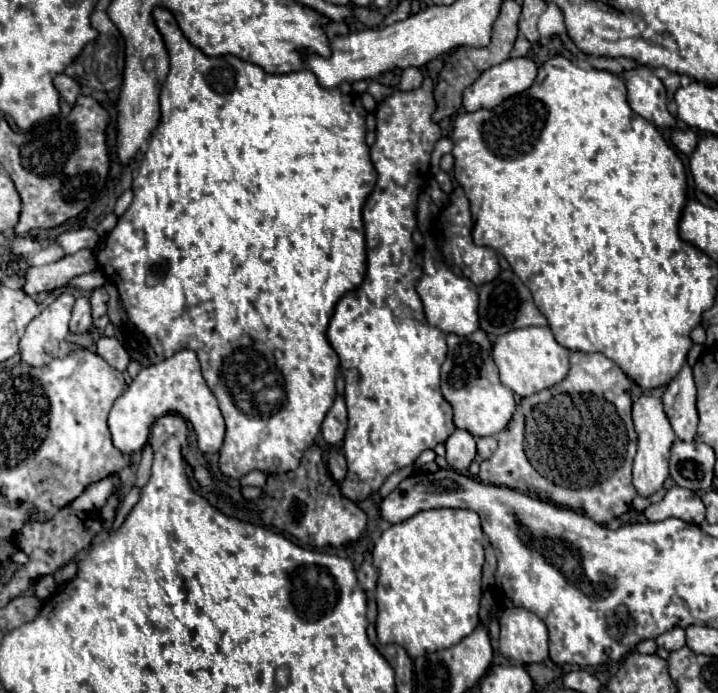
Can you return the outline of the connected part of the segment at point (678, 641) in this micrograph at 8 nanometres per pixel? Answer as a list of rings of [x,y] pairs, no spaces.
[[[673,628],[673,630],[657,636],[655,642],[657,642],[659,648],[665,648],[665,650],[669,650],[669,652],[679,650],[679,648],[685,646],[685,630],[683,630],[683,628]]]

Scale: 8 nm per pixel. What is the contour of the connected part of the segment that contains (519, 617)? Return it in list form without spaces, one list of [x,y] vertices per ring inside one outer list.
[[[507,608],[501,618],[499,652],[517,664],[537,664],[549,658],[547,626],[525,608]]]

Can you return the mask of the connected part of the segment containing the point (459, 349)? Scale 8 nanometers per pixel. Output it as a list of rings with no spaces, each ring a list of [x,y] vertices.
[[[477,330],[469,336],[447,336],[447,360],[441,366],[441,392],[445,400],[453,406],[453,422],[458,429],[467,430],[473,436],[493,436],[505,428],[505,424],[511,420],[511,414],[515,410],[515,394],[511,388],[503,386],[499,380],[497,366],[491,356],[491,342],[485,332]]]

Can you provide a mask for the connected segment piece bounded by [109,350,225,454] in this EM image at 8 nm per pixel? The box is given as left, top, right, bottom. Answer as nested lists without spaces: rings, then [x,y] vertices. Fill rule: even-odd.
[[[181,350],[175,356],[161,360],[155,366],[143,368],[131,386],[115,400],[113,410],[109,414],[109,430],[113,434],[113,444],[123,452],[131,454],[141,450],[147,444],[147,436],[155,418],[165,414],[181,414],[185,420],[191,422],[197,445],[205,454],[215,454],[223,446],[225,436],[225,422],[217,404],[217,398],[209,390],[207,382],[201,376],[199,360],[193,350]]]

